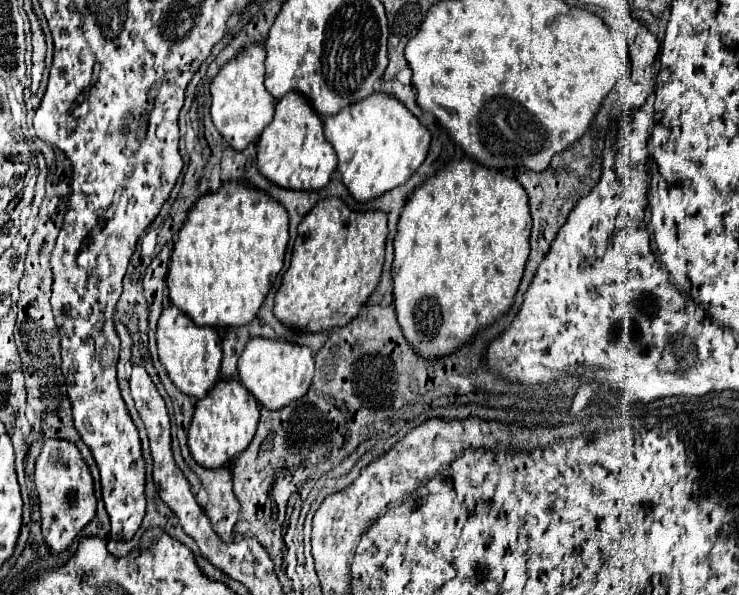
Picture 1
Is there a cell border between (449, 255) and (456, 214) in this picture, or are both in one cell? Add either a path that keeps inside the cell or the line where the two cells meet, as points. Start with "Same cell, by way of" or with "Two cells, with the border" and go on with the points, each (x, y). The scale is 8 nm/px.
Same cell, by way of (456, 248)

